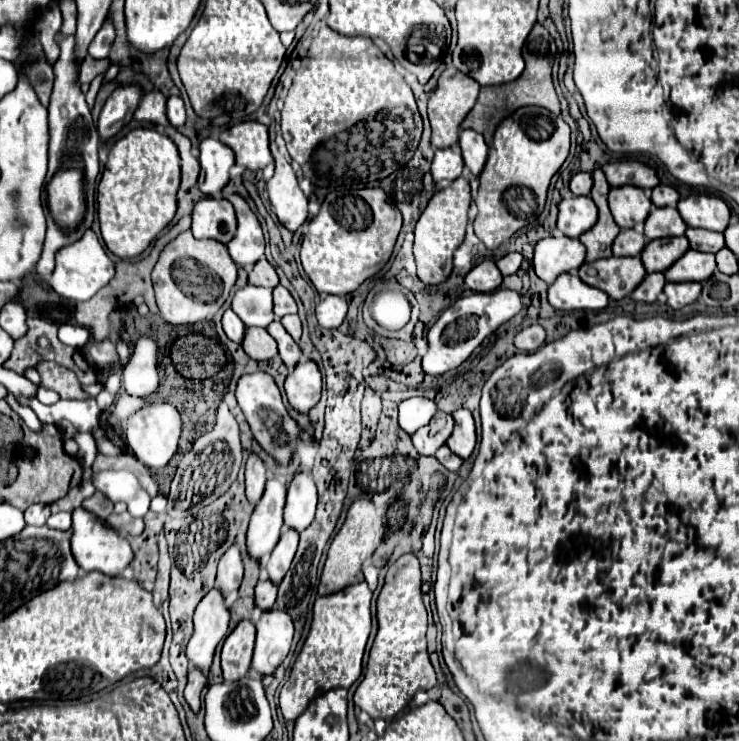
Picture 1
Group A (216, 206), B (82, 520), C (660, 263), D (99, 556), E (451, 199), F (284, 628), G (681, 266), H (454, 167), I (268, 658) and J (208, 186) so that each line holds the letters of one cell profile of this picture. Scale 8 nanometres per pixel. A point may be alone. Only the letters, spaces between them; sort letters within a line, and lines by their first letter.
A
B D
C
E
F I
G
H
J

